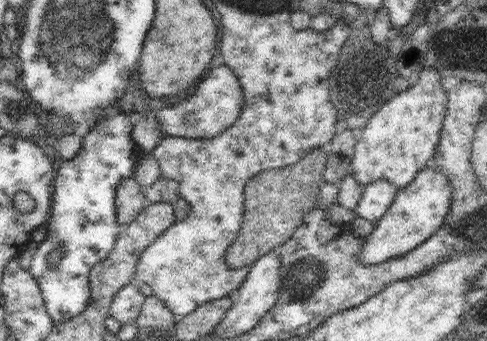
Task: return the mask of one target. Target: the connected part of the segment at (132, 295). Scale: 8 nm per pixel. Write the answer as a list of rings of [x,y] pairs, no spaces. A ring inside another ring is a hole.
[[[128,282],[111,301],[109,316],[124,325],[136,324],[144,300],[142,290]]]

